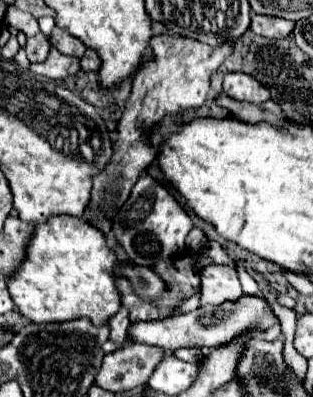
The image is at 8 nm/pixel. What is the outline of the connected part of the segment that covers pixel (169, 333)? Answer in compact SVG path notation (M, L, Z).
M241 297L237 303L227 301L219 307L199 307L191 313L183 313L183 315L175 315L175 317L131 323L129 339L133 343L145 343L145 345L161 347L169 353L173 353L179 347L213 349L213 347L229 343L233 337L245 333L251 327L259 327L259 329L265 331L275 323L279 323L279 319L275 317L275 313L271 311L271 307L265 299L261 299L261 297Z

